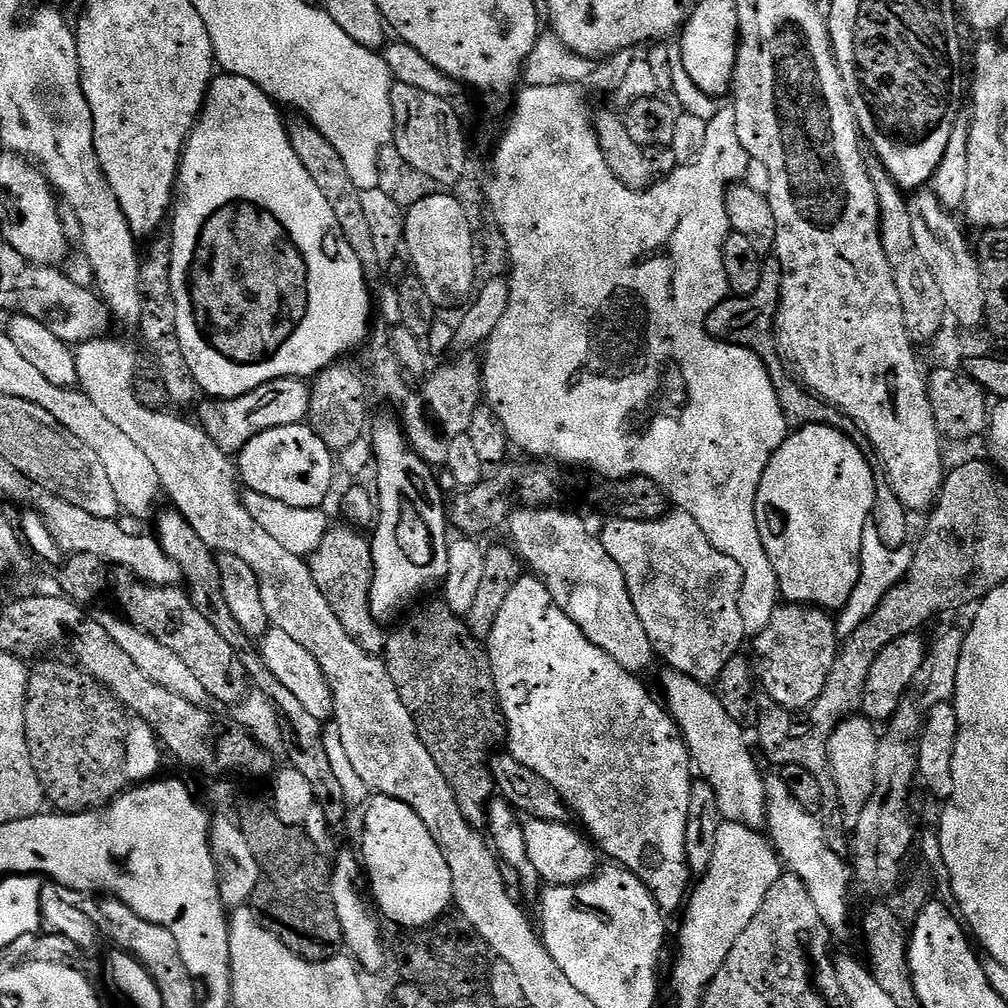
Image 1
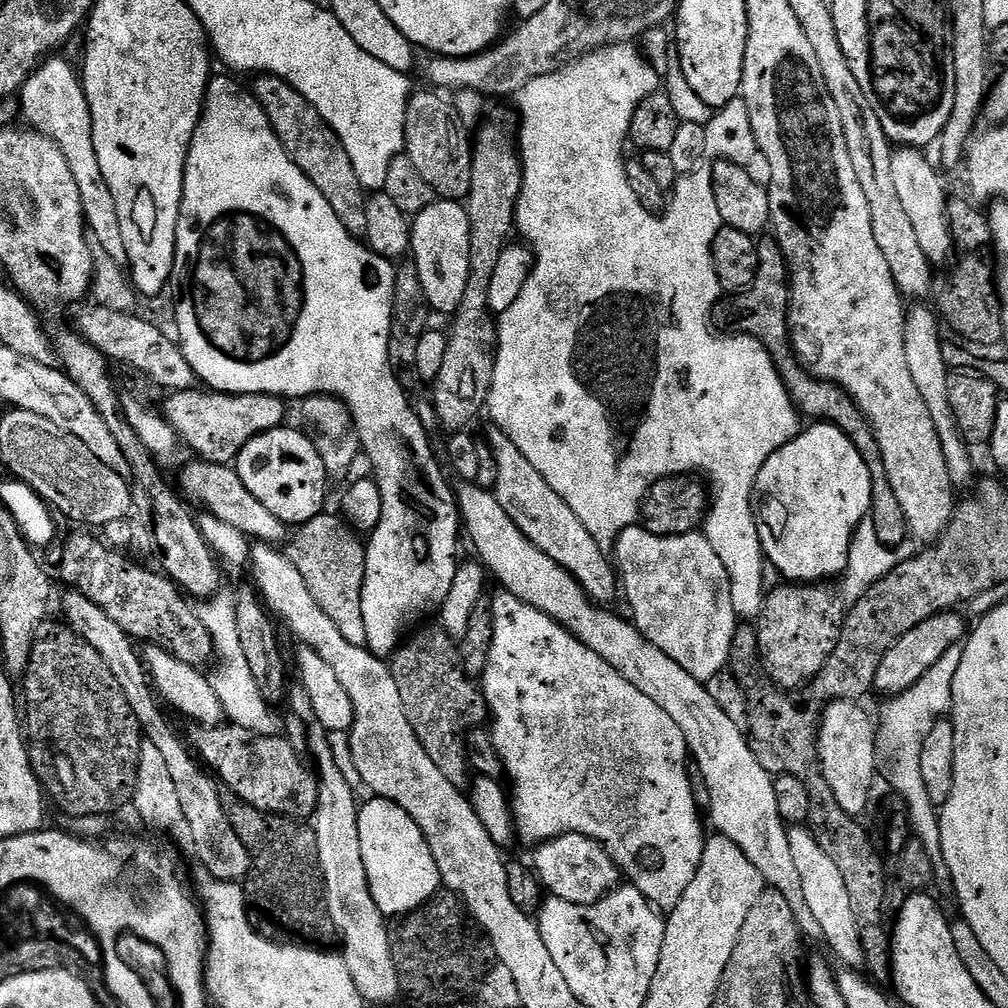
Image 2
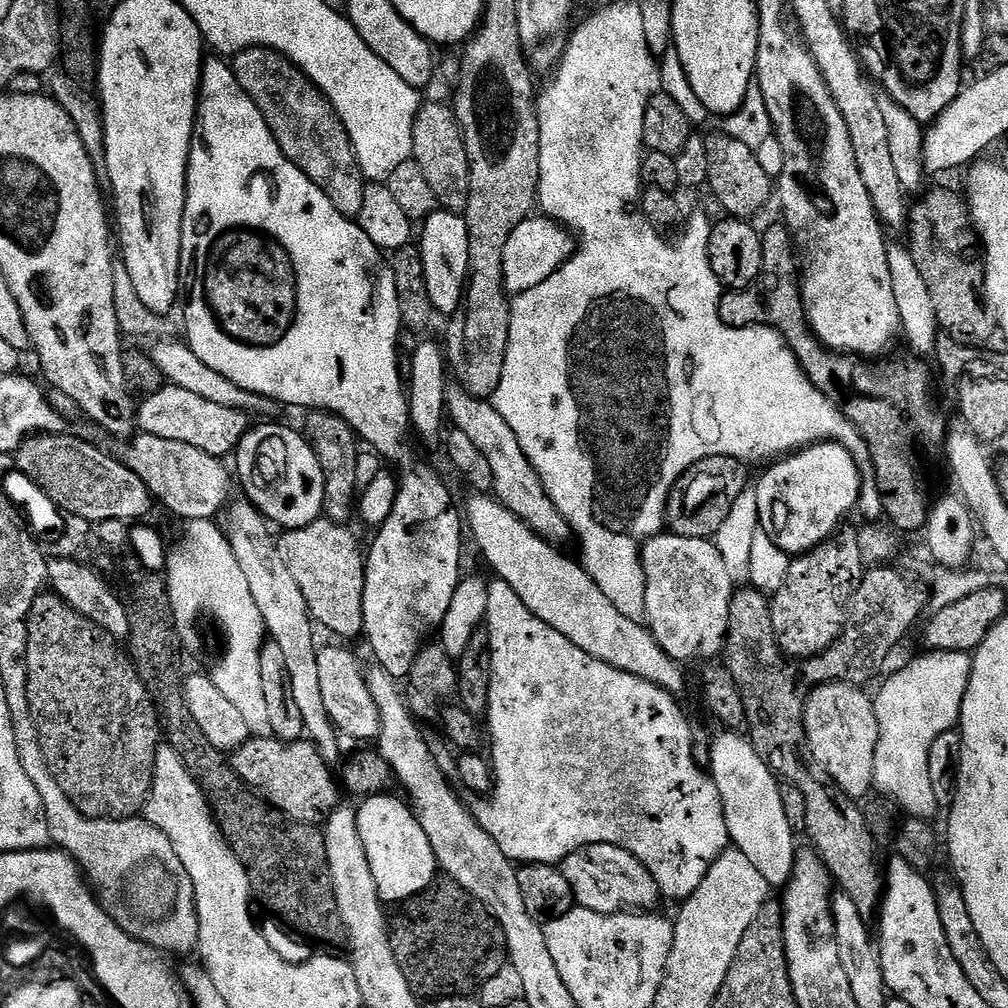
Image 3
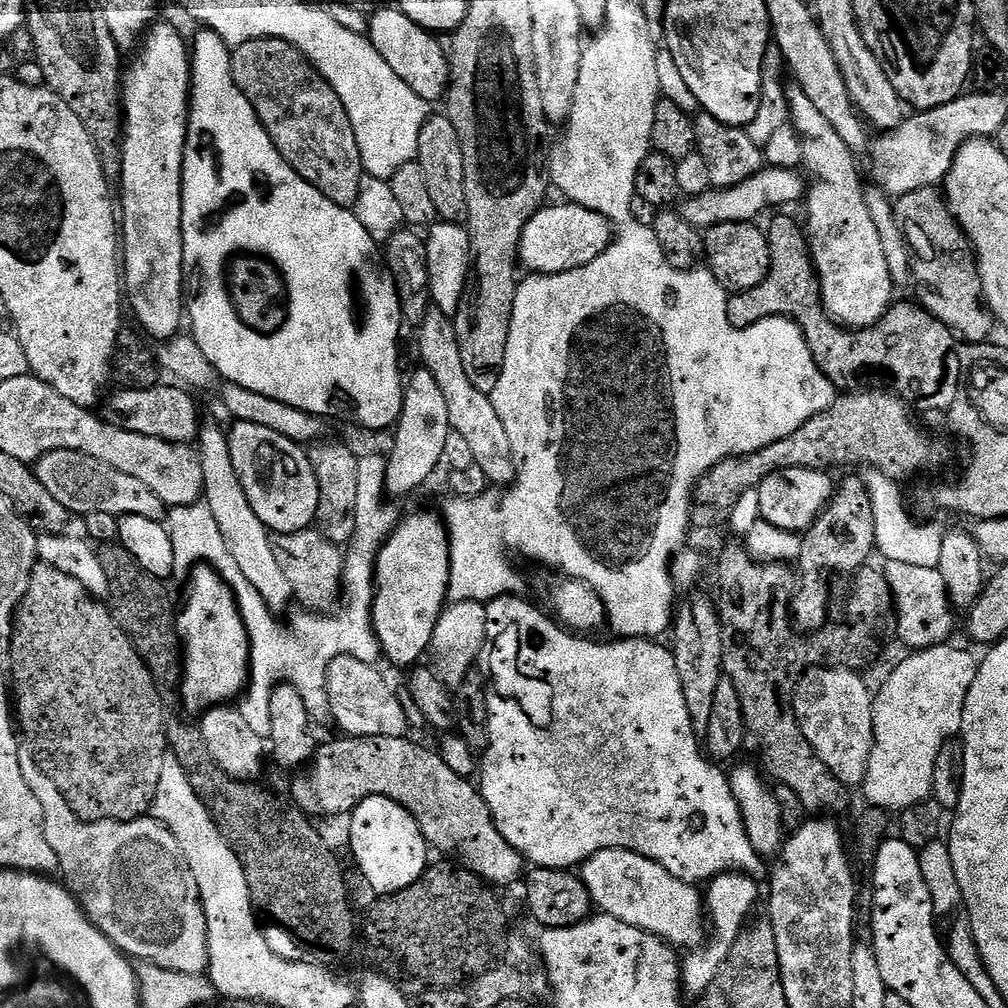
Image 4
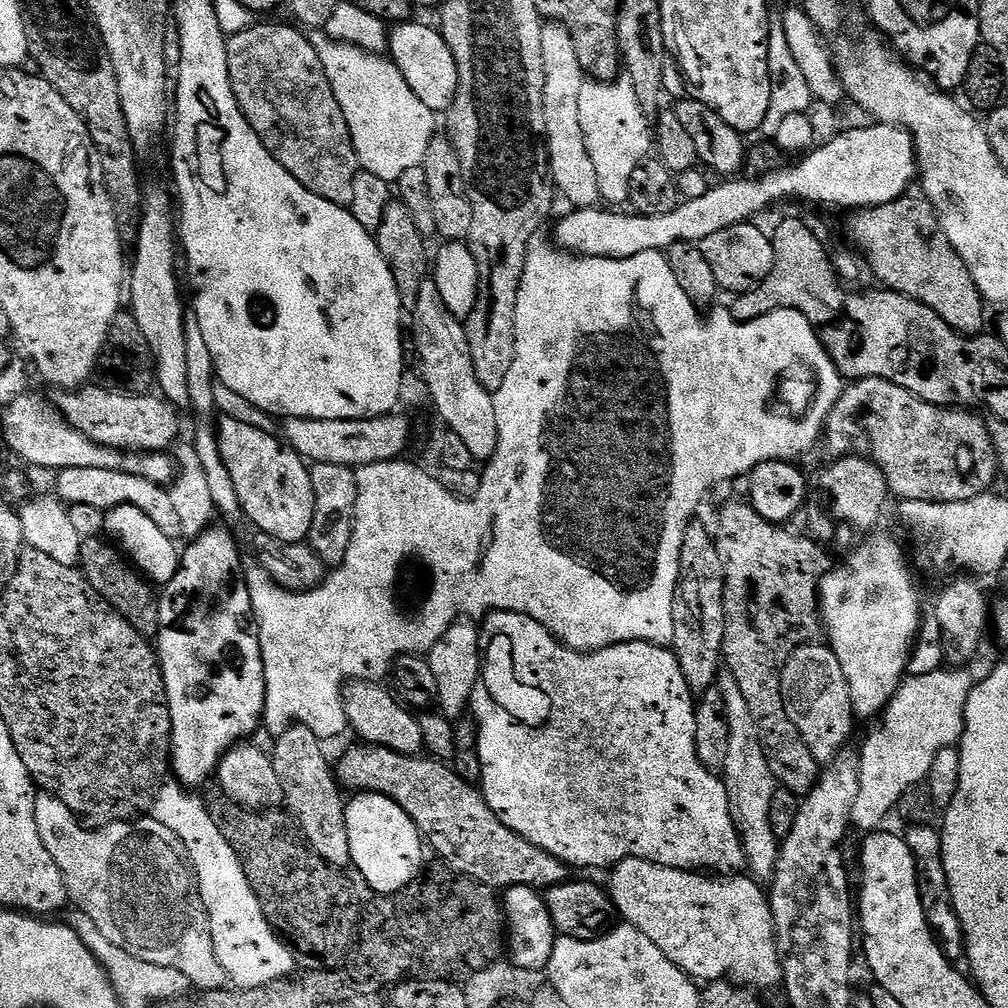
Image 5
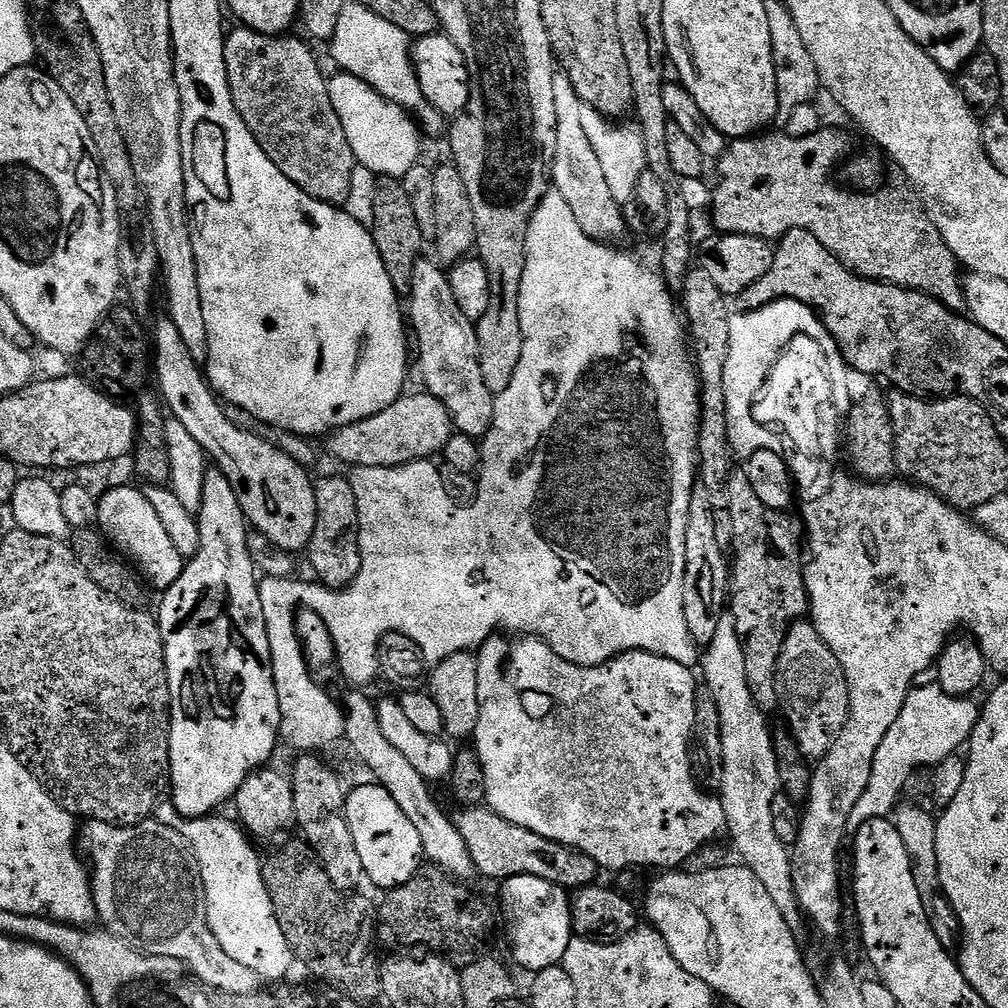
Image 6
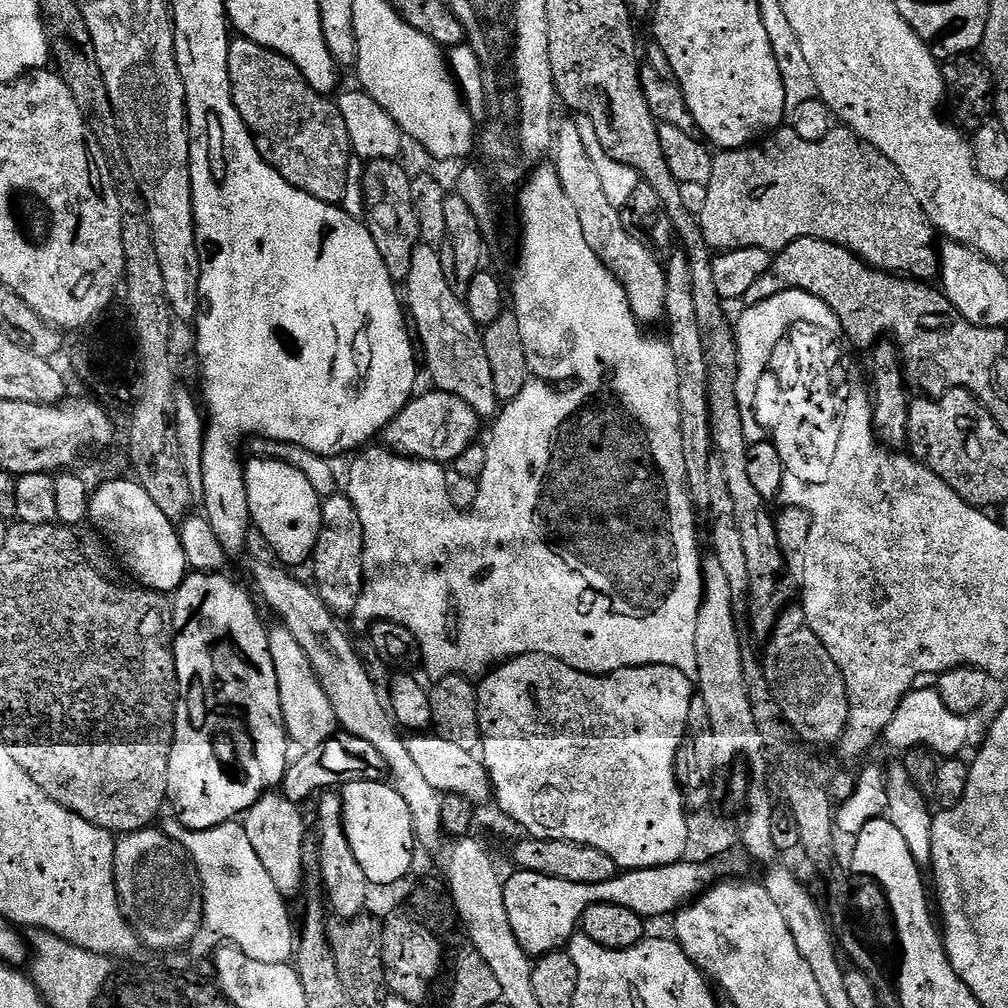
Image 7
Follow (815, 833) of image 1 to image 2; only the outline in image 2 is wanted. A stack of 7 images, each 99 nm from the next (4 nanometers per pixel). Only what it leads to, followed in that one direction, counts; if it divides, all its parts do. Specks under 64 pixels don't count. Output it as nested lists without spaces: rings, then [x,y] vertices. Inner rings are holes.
[[[807,826],[788,828],[791,857],[795,861],[795,869],[802,878],[803,893],[806,903],[811,907],[818,926],[822,926],[823,943],[837,956],[839,963],[845,968],[863,969],[862,938],[858,938],[858,925],[854,919],[854,910],[850,906],[850,893],[846,890],[846,882],[838,865],[830,859],[830,854],[818,846],[812,829]]]

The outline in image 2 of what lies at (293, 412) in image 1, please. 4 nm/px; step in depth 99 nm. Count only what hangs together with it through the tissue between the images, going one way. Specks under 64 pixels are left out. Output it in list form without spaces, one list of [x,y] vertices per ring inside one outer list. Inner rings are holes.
[[[196,392],[171,393],[163,401],[162,415],[169,426],[176,431],[177,437],[184,440],[196,451],[195,455],[210,464],[231,465],[240,451],[254,437],[281,427],[284,420],[285,401],[270,392]]]

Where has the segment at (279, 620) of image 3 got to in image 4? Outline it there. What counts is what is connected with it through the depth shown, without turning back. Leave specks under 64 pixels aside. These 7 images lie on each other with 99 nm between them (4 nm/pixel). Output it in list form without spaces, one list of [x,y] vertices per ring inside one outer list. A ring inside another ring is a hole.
[[[205,419],[200,425],[198,437],[198,455],[202,466],[202,478],[204,479],[204,494],[202,500],[208,504],[211,513],[225,539],[225,546],[230,558],[238,562],[238,570],[262,594],[262,602],[274,614],[289,603],[293,603],[294,597],[290,590],[290,581],[284,577],[278,561],[274,559],[272,549],[272,536],[268,527],[254,514],[254,506],[250,506],[250,498],[246,498],[246,490],[242,490],[242,482],[238,478],[238,470],[234,470],[234,458],[230,458],[230,446],[228,445],[228,433],[216,420]]]

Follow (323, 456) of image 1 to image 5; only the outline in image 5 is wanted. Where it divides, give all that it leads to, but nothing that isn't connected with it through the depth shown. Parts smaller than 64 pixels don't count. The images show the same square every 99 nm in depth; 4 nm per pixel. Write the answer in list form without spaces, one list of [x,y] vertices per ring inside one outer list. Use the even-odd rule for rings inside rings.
[[[219,417],[216,437],[222,462],[226,462],[230,478],[234,478],[234,490],[238,490],[243,515],[249,516],[259,531],[282,542],[299,544],[307,541],[316,505],[309,465],[283,439],[235,421],[234,418]]]

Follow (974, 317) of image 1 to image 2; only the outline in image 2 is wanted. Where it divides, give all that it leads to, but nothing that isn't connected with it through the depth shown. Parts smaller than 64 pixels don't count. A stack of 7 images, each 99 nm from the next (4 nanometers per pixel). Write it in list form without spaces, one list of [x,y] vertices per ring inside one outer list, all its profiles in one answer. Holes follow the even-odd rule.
[[[900,146],[892,153],[892,161],[890,162],[892,177],[894,178],[894,187],[898,190],[898,198],[902,202],[902,206],[906,209],[906,215],[910,218],[911,224],[914,225],[914,234],[918,238],[919,244],[922,246],[926,258],[933,266],[940,266],[948,259],[951,261],[954,256],[954,245],[952,242],[952,221],[950,219],[950,196],[944,193],[944,180],[936,173],[937,165],[924,157],[925,153],[918,148],[910,148]]]

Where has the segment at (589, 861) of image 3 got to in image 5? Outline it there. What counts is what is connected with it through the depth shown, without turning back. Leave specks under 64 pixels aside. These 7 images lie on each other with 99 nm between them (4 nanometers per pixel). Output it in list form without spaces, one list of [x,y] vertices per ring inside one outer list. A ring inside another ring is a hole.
[[[629,856],[611,869],[612,881],[606,884],[619,919],[636,928],[670,962],[674,962],[686,975],[697,982],[729,980],[741,986],[772,988],[784,978],[780,964],[780,947],[776,944],[776,927],[772,905],[767,891],[748,874],[701,874],[696,870],[667,868],[649,860]]]

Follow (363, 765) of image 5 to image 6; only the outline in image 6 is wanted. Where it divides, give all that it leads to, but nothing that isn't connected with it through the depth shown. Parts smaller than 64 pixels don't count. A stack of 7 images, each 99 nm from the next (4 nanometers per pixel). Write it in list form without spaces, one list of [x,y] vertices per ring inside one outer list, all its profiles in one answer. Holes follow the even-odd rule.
[[[487,806],[465,808],[457,811],[454,823],[458,834],[462,834],[462,842],[470,850],[473,869],[495,882],[503,882],[515,876],[533,876],[546,878],[559,888],[579,890],[595,885],[598,865],[594,858],[567,848],[565,844],[554,842],[550,838],[542,838],[542,834],[534,834],[522,826],[514,826],[514,822],[506,822],[497,812]]]

